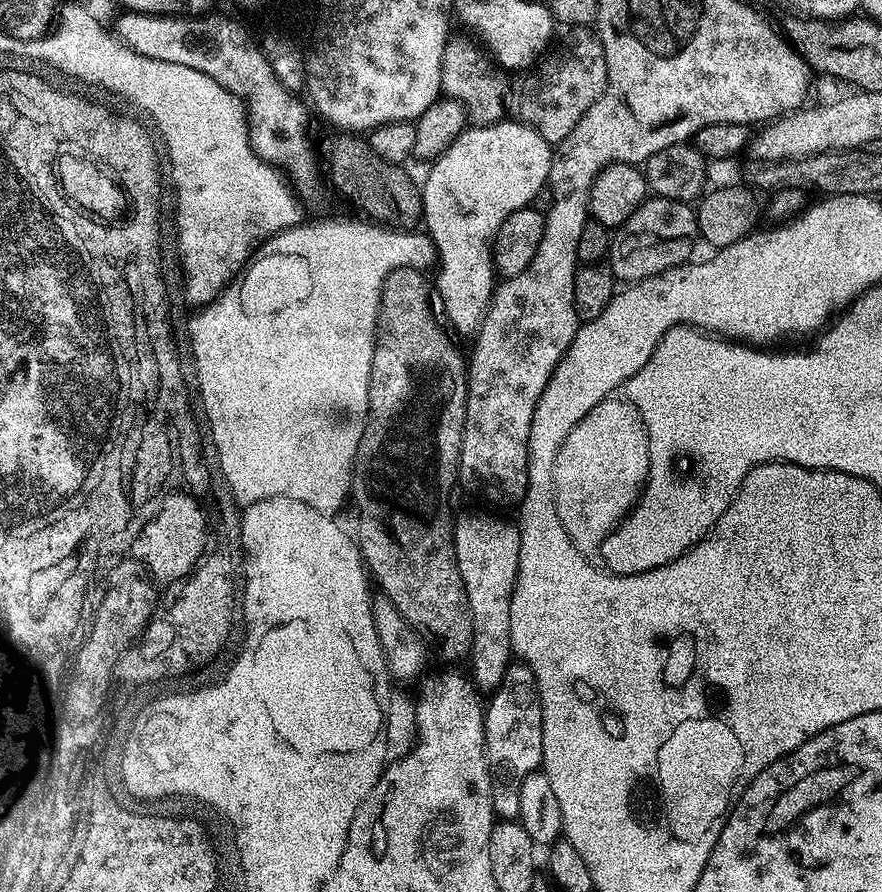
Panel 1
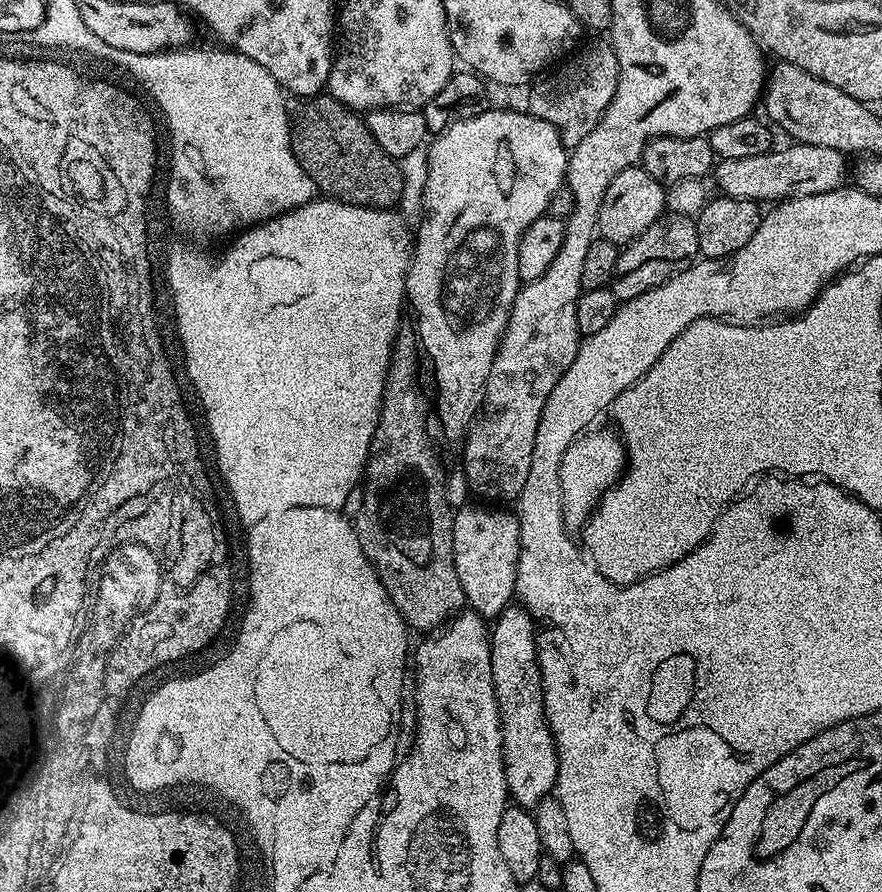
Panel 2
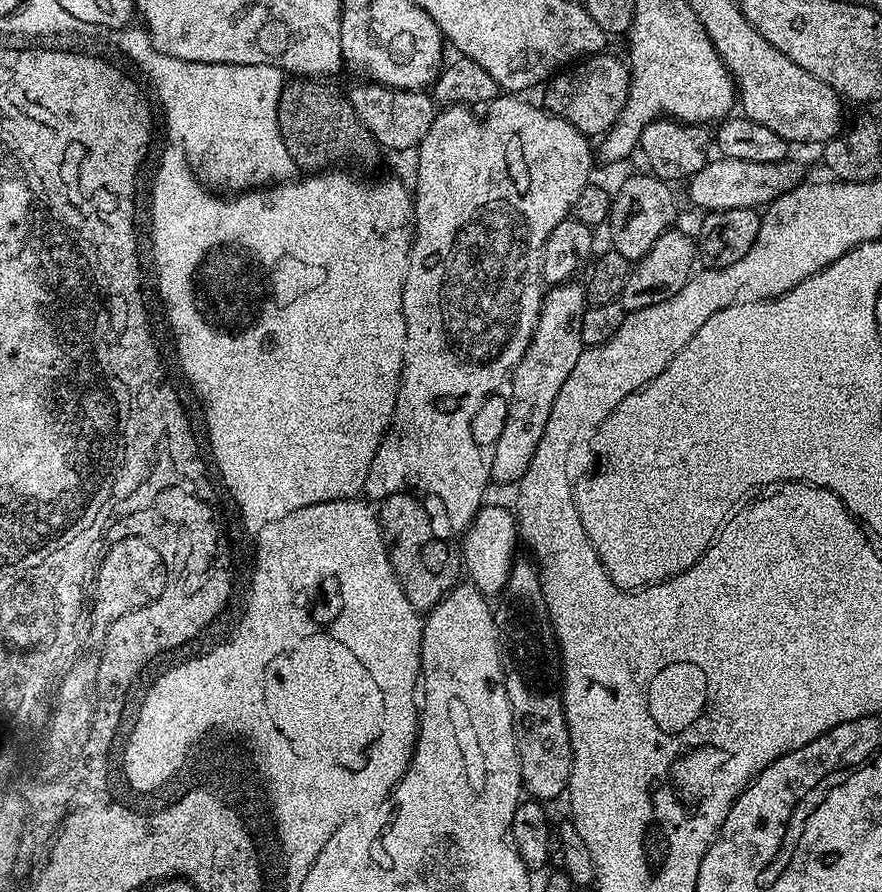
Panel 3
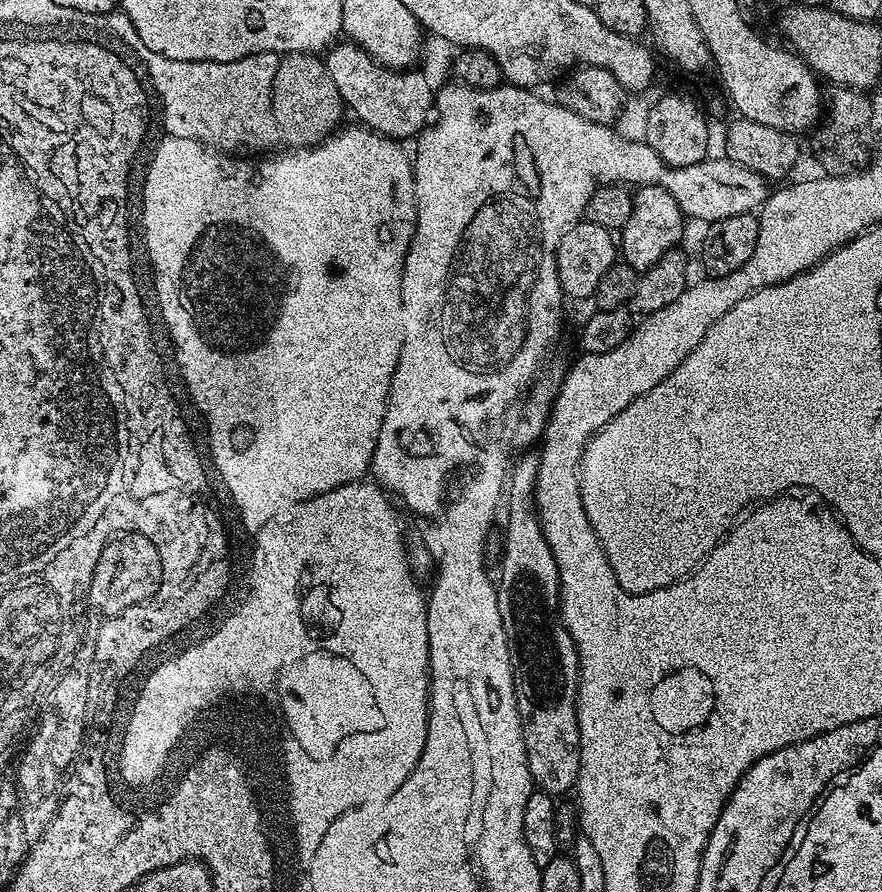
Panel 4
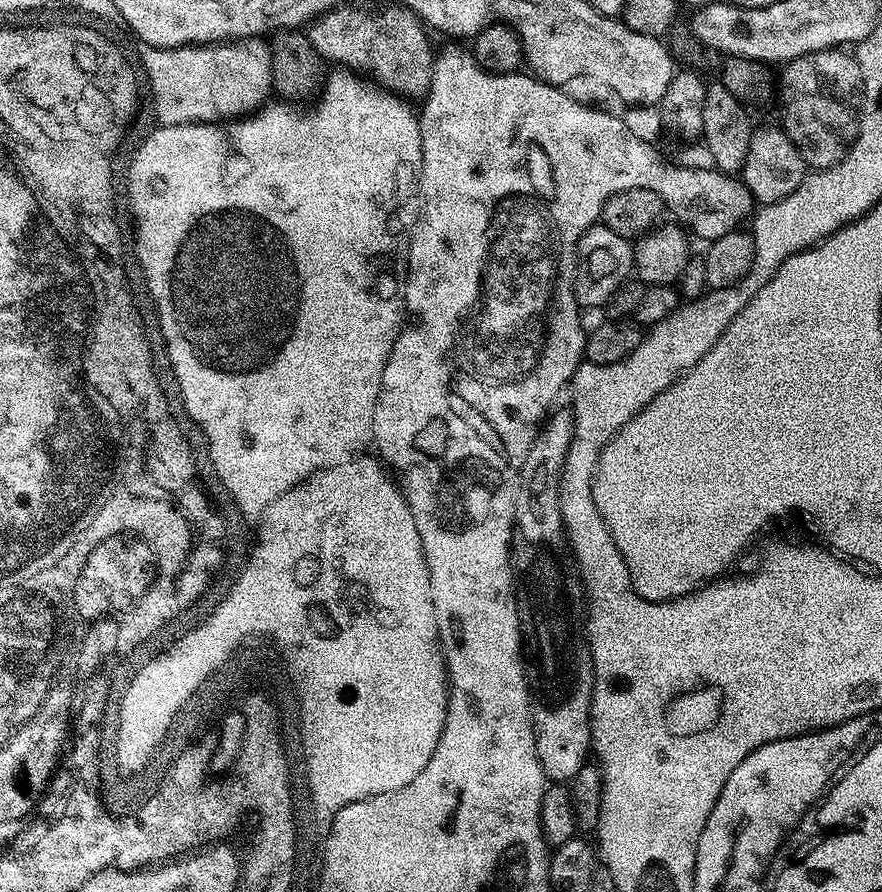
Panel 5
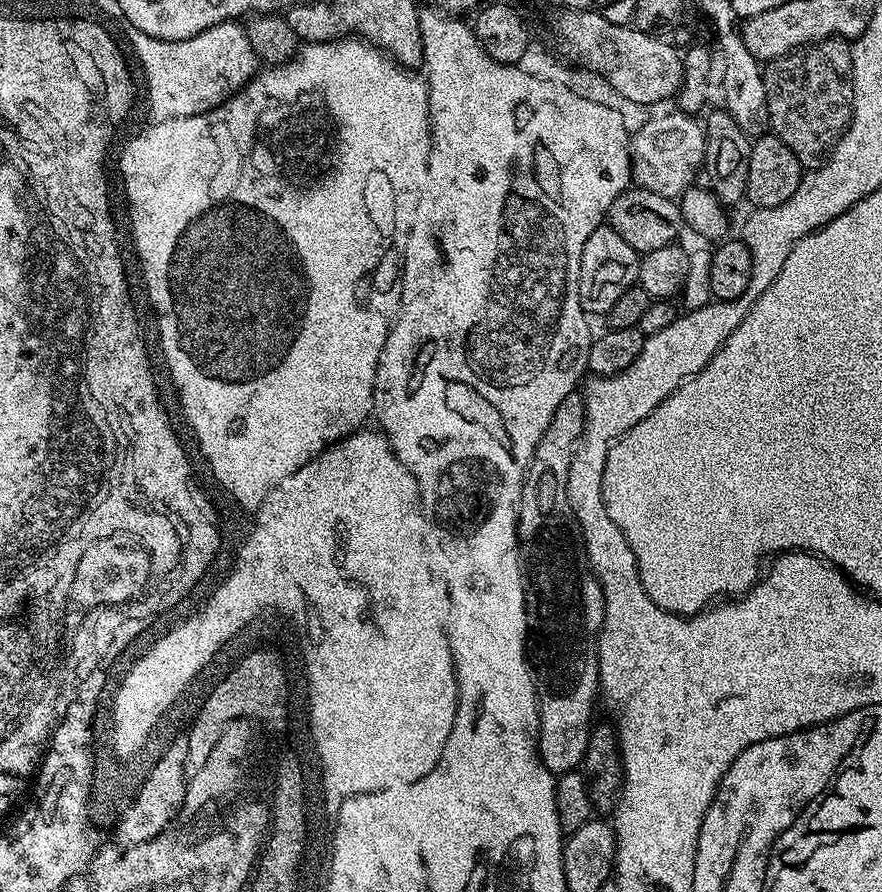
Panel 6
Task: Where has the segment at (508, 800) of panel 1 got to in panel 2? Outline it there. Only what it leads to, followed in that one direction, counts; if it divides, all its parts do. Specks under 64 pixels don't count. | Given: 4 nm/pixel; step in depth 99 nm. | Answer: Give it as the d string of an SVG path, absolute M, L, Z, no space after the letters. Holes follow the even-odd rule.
M519 602L504 608L490 628L490 666L504 726L504 783L513 805L535 809L553 795L558 778L558 754L544 709L544 683L536 661L538 625Z

